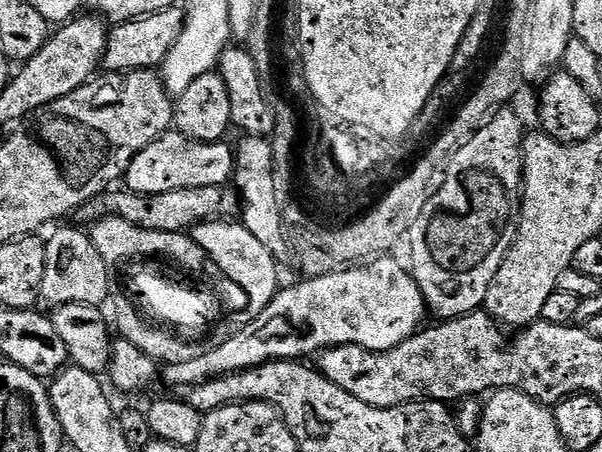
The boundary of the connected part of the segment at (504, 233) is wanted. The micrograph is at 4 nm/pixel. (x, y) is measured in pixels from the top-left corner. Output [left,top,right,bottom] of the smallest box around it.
[406,110,526,321]

